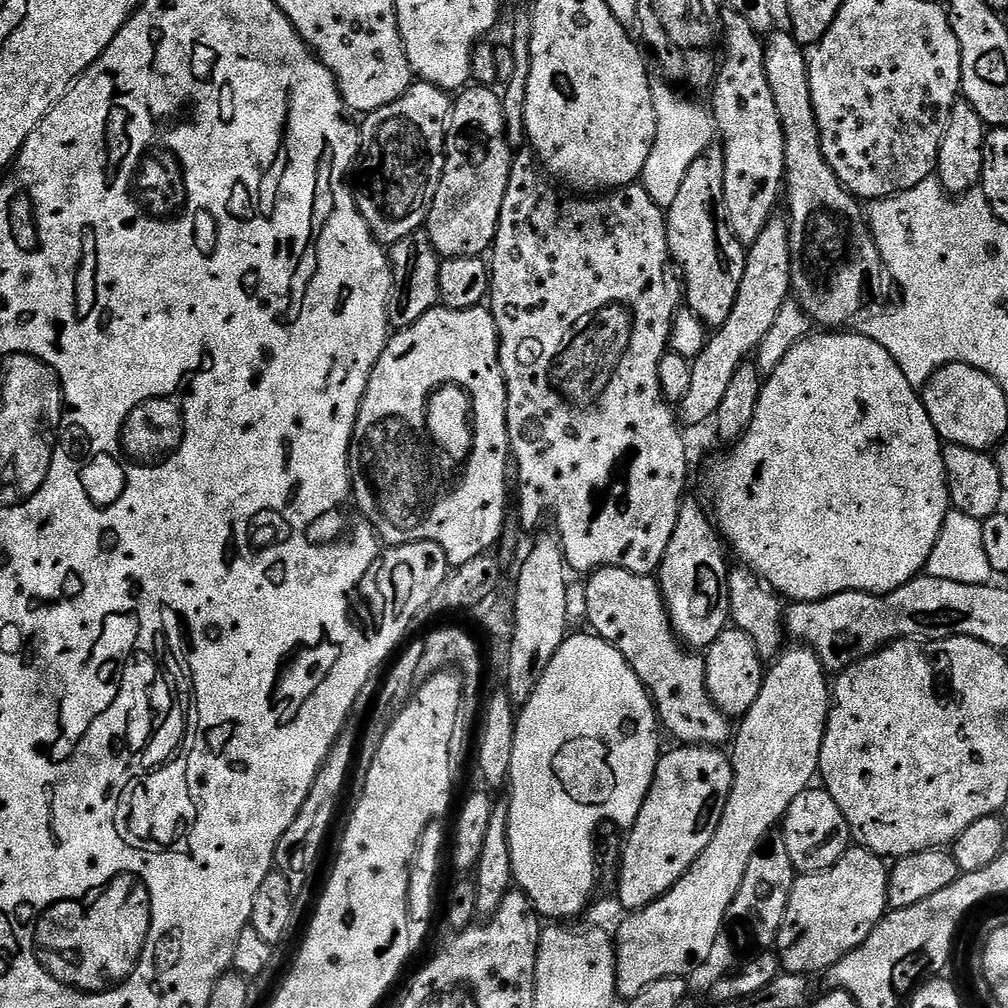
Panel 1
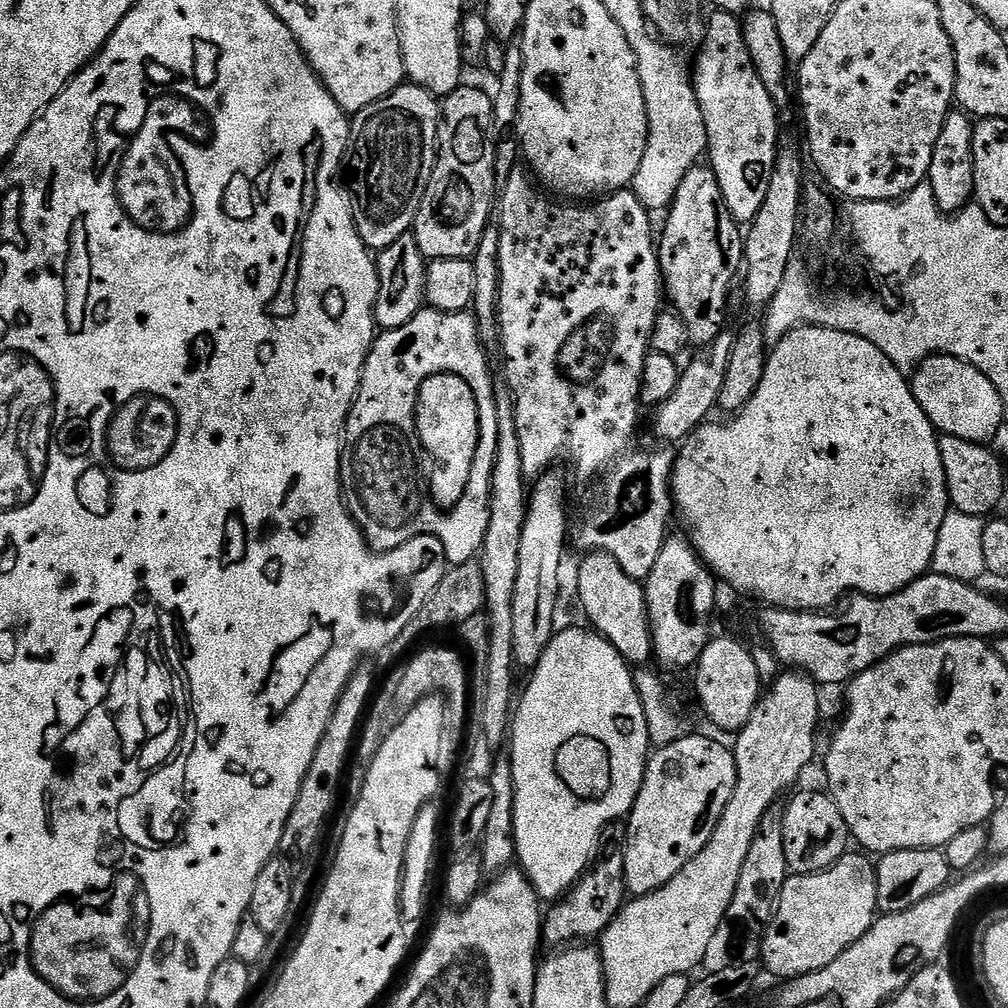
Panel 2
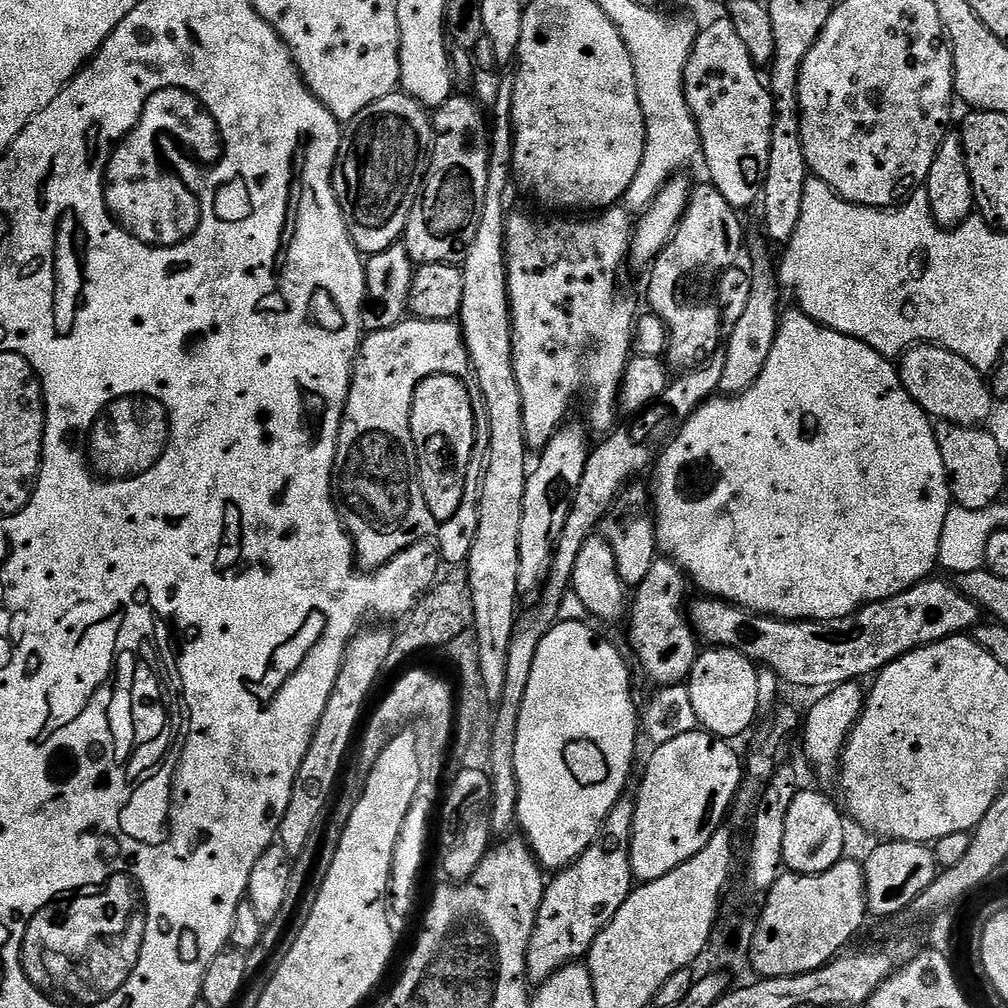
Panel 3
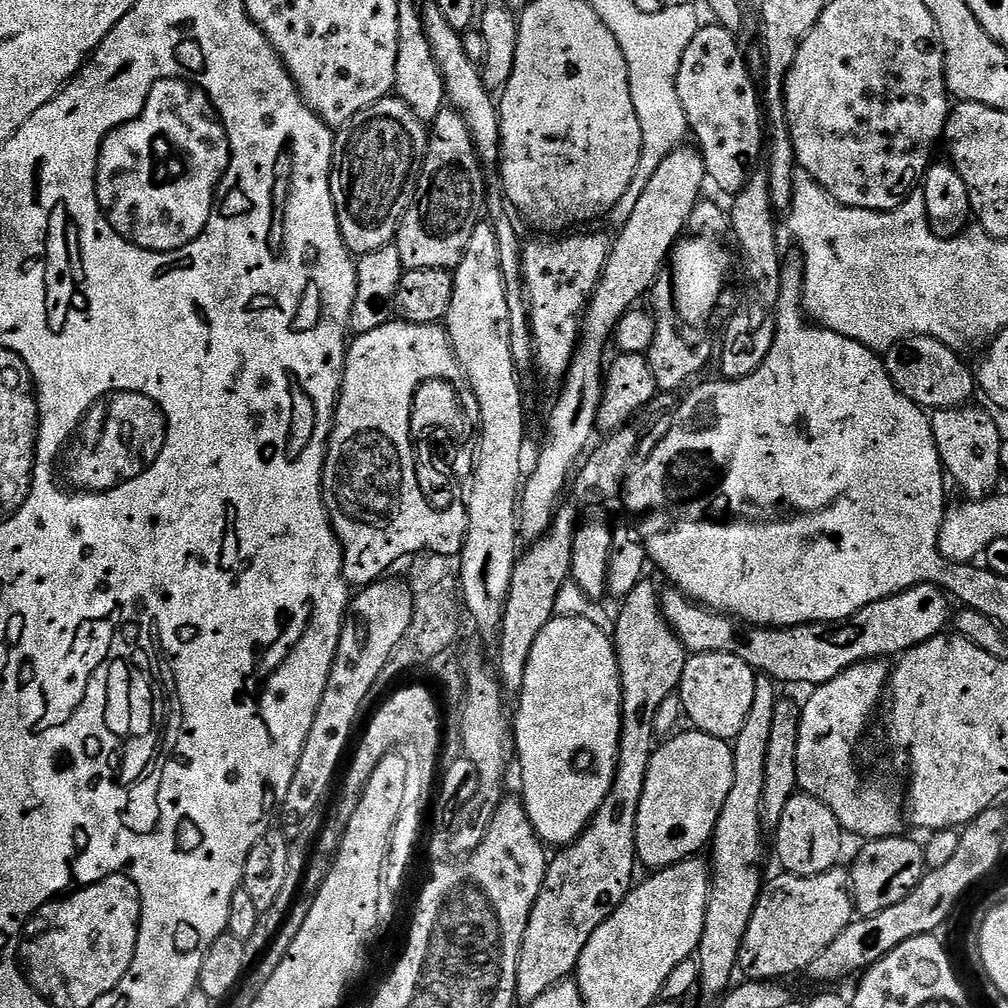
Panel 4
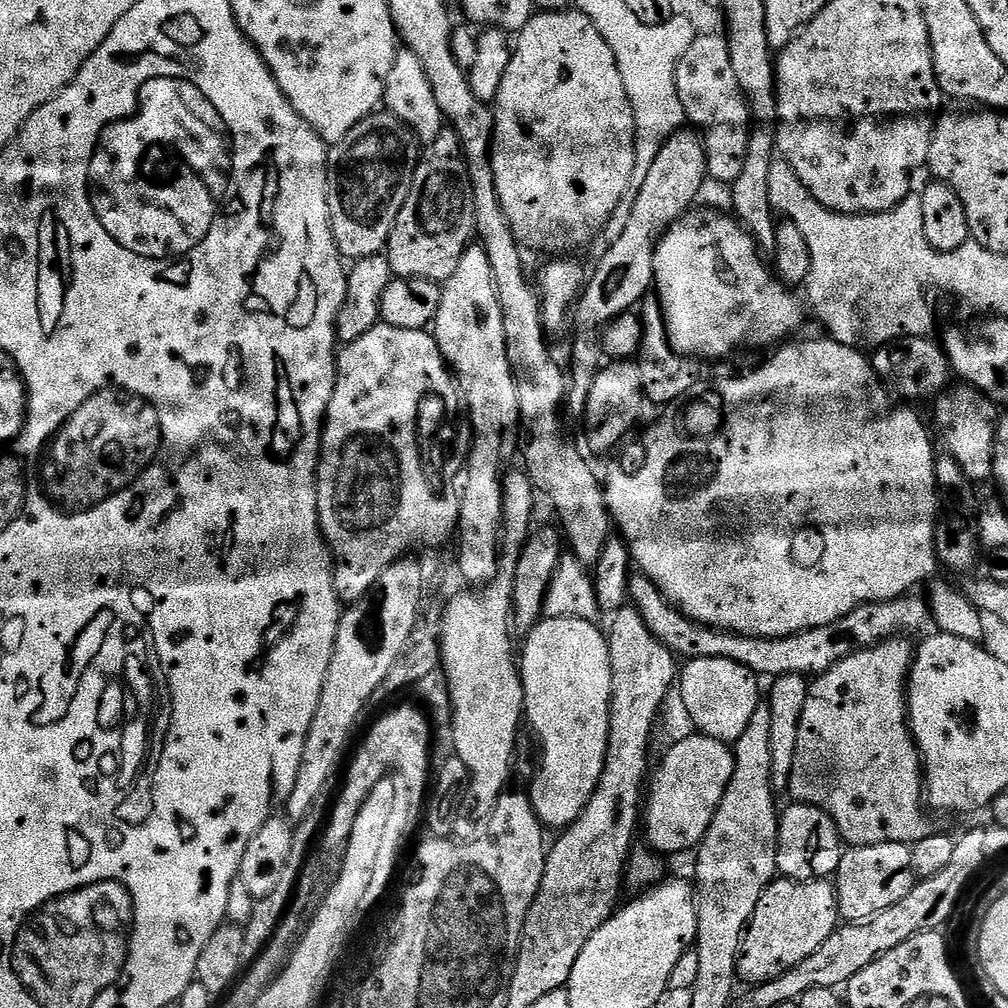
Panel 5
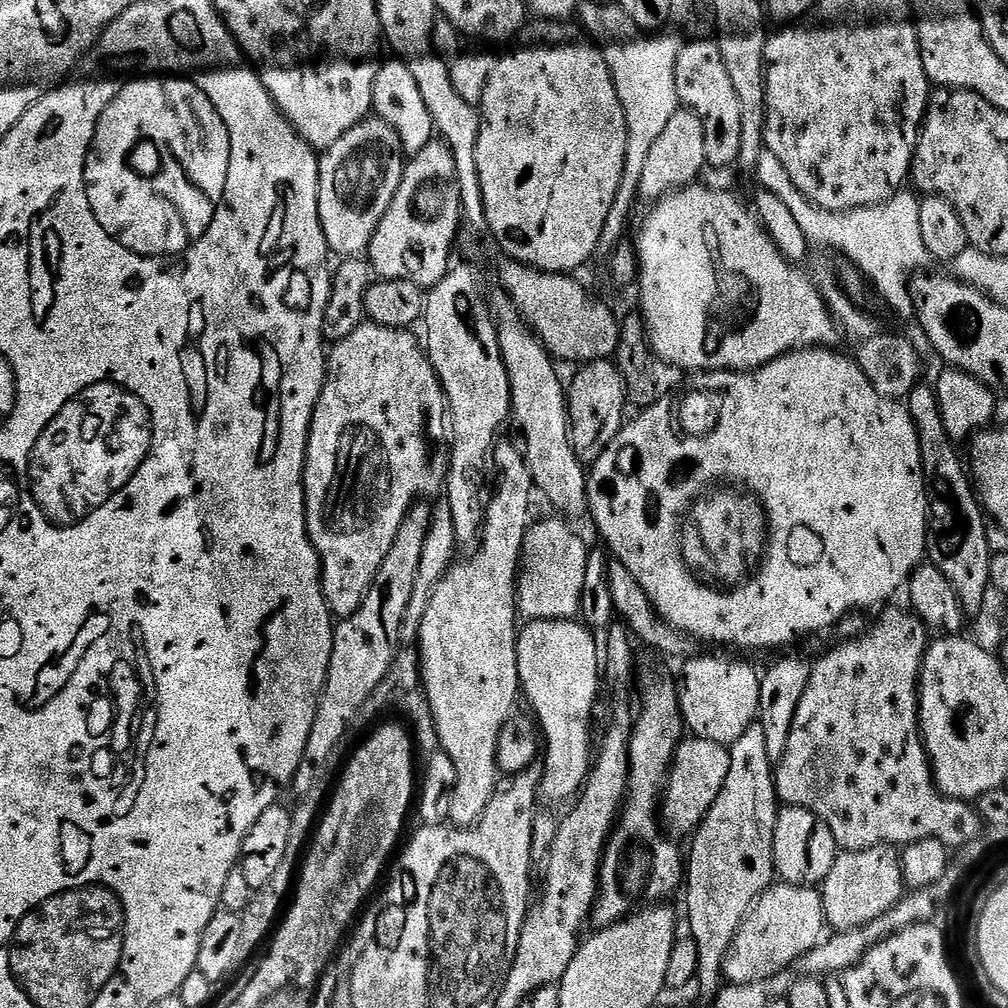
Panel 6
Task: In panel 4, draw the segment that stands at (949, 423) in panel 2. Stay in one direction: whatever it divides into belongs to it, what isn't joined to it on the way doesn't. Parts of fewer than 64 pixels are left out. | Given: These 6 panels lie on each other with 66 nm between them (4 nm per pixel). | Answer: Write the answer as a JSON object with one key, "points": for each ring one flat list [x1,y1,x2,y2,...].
{"points":[[916,336,890,348,885,353,884,361,891,381,904,397,926,410,935,410,963,405,976,392,975,375,959,356,961,355,955,349,938,339]]}

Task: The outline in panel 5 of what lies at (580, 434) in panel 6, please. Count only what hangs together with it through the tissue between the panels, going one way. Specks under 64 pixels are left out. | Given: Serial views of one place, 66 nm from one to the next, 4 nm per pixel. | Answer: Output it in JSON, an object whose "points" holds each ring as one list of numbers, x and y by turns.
{"points":[[618,360,601,367,600,373,594,378,594,386,590,386,590,398,586,398,586,410,582,417,584,428,588,431,588,448,592,452,608,452,632,427,640,416,640,407,645,407,646,397,639,363,632,360]]}

